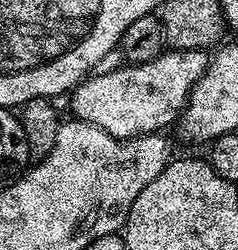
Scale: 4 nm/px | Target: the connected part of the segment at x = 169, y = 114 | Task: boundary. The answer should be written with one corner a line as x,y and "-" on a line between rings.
166,50
155,61
122,65
111,73
93,73
81,80
68,96
72,118
111,133
116,139
164,132
182,118
185,104
199,77
205,75
210,56
205,51

